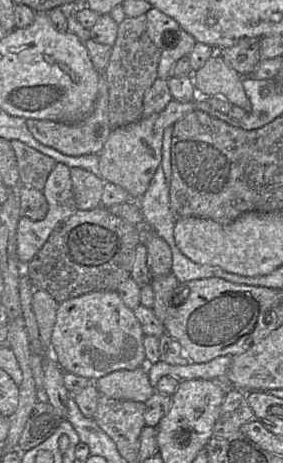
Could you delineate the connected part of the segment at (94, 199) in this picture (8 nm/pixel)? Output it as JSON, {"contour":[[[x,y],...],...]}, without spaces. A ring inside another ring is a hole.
{"contour":[[[70,168],[70,176],[77,210],[101,206],[104,183],[98,176],[82,168]]]}

